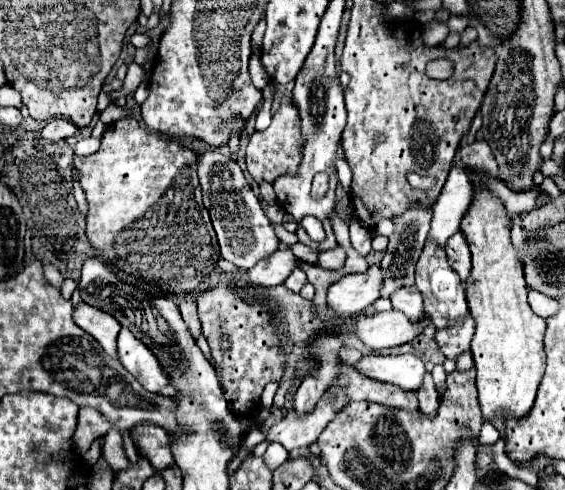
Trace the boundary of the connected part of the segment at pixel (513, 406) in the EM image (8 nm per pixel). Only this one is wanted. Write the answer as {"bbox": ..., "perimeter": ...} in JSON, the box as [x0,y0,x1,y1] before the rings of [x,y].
{"bbox":[461,192,545,436],"perimeter":[[[477,192],[475,196],[479,196],[479,200],[475,200],[475,208],[463,216],[461,228],[473,254],[473,270],[465,282],[469,312],[475,320],[471,352],[477,368],[481,414],[505,436],[505,422],[509,418],[525,418],[533,408],[537,386],[545,372],[545,320],[539,318],[527,302],[523,268],[511,246],[505,206],[489,192]]]}

